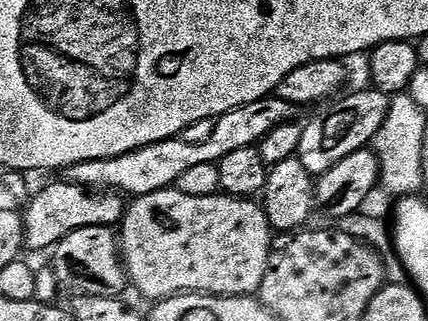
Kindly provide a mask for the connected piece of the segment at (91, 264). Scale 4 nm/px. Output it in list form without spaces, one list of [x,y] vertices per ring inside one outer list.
[[[96,225],[71,231],[53,246],[51,256],[54,273],[52,276],[58,286],[66,285],[69,289],[81,289],[77,291],[91,297],[114,299],[122,296],[121,292],[124,291],[125,285],[127,289],[125,262],[121,256],[118,238],[112,228]]]

